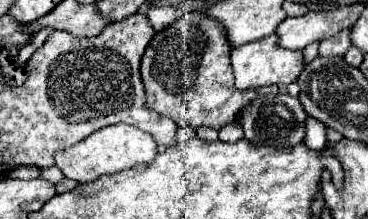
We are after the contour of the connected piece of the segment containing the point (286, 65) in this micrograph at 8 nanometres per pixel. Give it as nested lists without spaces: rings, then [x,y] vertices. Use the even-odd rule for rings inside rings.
[[[270,34],[258,42],[250,42],[246,46],[234,48],[230,54],[230,60],[232,60],[234,76],[236,76],[234,86],[238,90],[270,86],[270,84],[292,84],[292,82],[296,82],[296,78],[300,76],[300,72],[306,66],[304,52],[302,50],[282,50],[282,46],[278,46],[278,38],[274,38],[274,34]]]

